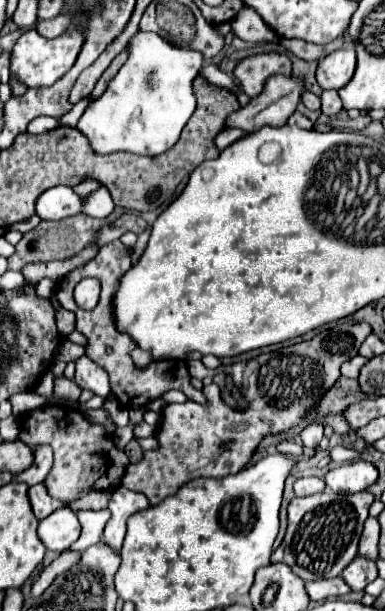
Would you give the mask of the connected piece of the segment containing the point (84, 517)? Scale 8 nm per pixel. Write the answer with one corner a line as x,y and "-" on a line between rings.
84,510
84,512
76,512
76,514
78,514
78,520
82,524
82,534
74,542
74,546
70,546
68,550
82,552
82,550
86,550
102,540
102,532
104,532
104,526
110,518
110,510
98,510
98,512

